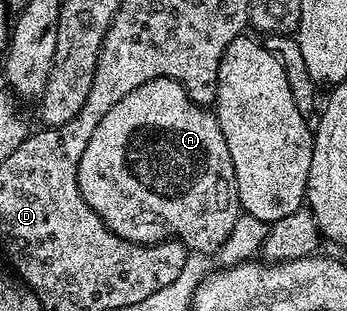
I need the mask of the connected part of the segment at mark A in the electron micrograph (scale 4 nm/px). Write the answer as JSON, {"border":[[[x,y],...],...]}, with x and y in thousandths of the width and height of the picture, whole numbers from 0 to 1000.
{"border":[[[441,251],[429,264],[395,277],[395,289],[360,302],[360,315],[349,315],[349,328],[334,328],[305,360],[303,379],[291,379],[280,418],[268,418],[268,444],[256,444],[256,469],[245,469],[245,495],[233,495],[233,521],[222,534],[222,585],[233,637],[282,688],[311,740],[343,772],[366,772],[383,785],[467,785],[476,772],[507,768],[539,797],[542,814],[599,817],[597,810],[608,810],[608,817],[620,817],[648,778],[648,765],[660,765],[683,701],[695,691],[671,508],[660,508],[660,469],[648,469],[648,431],[637,431],[631,383],[620,373],[617,357],[550,322],[539,286],[516,260],[487,251]]]}

